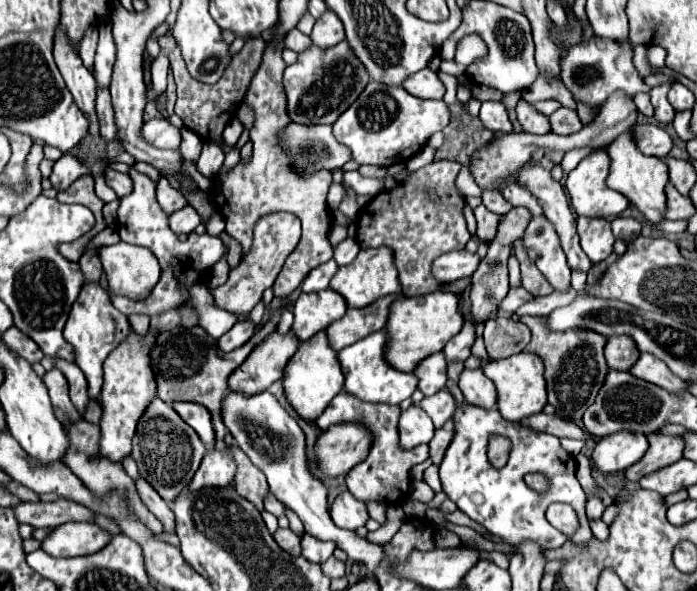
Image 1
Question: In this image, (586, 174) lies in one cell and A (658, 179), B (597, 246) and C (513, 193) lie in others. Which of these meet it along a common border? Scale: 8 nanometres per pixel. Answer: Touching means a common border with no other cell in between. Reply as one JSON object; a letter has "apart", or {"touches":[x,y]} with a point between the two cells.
{"A":{"touches":[607,177]},"B":{"touches":[590,216]},"C":"apart"}

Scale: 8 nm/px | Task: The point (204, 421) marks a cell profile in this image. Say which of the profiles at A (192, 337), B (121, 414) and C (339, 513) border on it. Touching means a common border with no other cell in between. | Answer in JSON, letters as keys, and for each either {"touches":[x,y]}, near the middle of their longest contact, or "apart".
{"A":{"touches":[207,410]},"B":"apart","C":"apart"}

